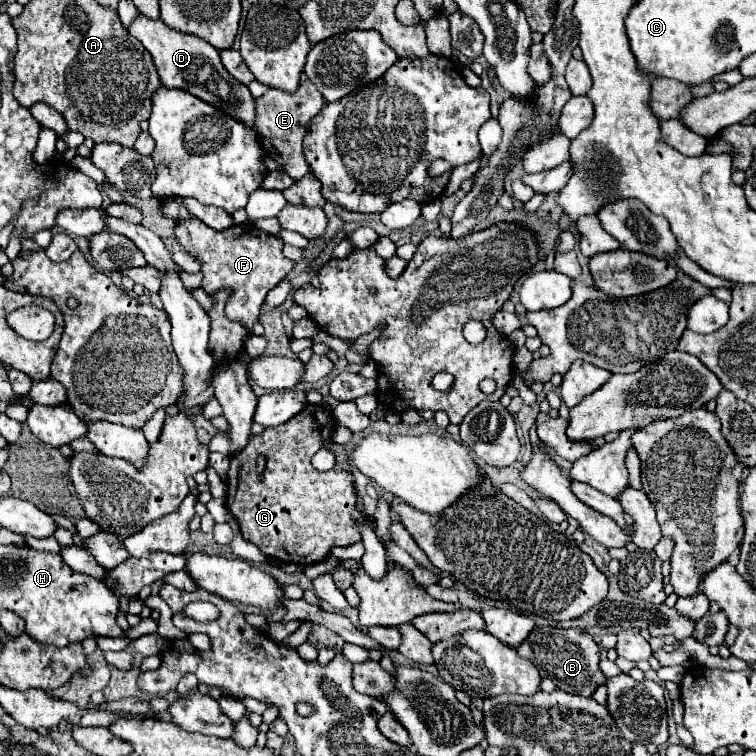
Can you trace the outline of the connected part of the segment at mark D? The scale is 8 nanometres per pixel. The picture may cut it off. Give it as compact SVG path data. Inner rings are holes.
M138 13L136 19L130 23L128 33L134 35L146 47L146 51L152 55L164 87L188 91L188 93L200 97L202 101L216 105L220 111L228 113L230 117L236 117L236 119L244 121L248 127L252 127L254 101L252 101L248 87L242 85L240 81L236 81L234 77L230 77L230 73L224 69L224 65L220 61L220 55L216 53L216 49L212 45L208 45L208 41L202 41L200 37L170 29L168 25L164 25L164 21L150 19L142 13Z

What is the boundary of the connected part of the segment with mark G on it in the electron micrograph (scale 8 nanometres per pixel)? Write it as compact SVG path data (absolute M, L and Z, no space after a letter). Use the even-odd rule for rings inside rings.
M308 403L298 415L294 415L290 421L286 421L284 425L278 425L278 427L270 427L270 429L264 429L264 433L260 433L260 435L252 435L250 437L250 441L248 441L248 445L242 449L242 451L238 451L238 453L234 453L232 457L230 457L230 469L228 469L228 481L226 481L226 485L228 485L228 495L226 495L226 505L228 505L228 509L230 509L230 513L238 519L238 523L240 523L240 529L242 529L242 537L246 539L246 541L250 541L250 543L254 543L266 557L272 557L274 561L278 561L278 563L294 563L294 565L300 565L300 567L308 567L308 565L314 565L314 563L318 563L318 561L324 561L324 559L328 559L330 557L330 549L332 547L348 547L348 545L354 545L354 543L358 543L358 541L362 541L362 535L360 535L360 531L358 531L358 527L354 527L354 525L358 525L358 521L360 519L364 519L366 521L366 525L368 527L372 527L372 523L370 523L370 519L362 513L362 511L358 511L356 509L356 493L354 493L354 475L352 475L352 467L350 467L350 461L348 461L348 451L346 451L346 447L344 445L338 445L338 443L334 443L332 441L332 433L334 433L334 429L336 429L336 421L334 421L334 417L332 417L332 411L326 407L326 405L312 405L312 403ZM318 449L328 449L328 451L334 451L334 455L336 455L336 465L334 465L334 469L330 469L328 473L318 473L312 465L310 465L310 459L312 459L312 455L318 451ZM258 455L266 455L266 469L264 469L264 473L258 473L258 469L256 469L256 465L258 465Z

